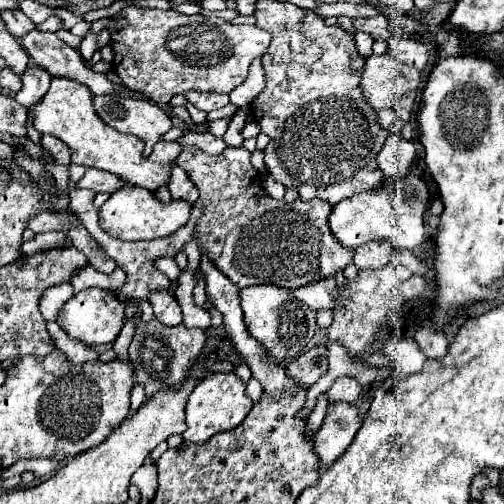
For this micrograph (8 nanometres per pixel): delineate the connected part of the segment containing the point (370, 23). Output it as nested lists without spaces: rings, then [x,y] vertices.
[[[376,16],[376,18],[356,18],[354,20],[356,30],[358,32],[366,32],[372,34],[374,38],[384,38],[388,40],[390,36],[394,36],[394,28],[388,24],[388,20],[384,16]]]

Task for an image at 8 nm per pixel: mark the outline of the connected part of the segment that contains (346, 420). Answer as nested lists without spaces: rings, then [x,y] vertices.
[[[332,402],[328,406],[322,428],[316,432],[316,454],[320,456],[320,464],[330,466],[340,454],[346,452],[356,432],[362,426],[364,416],[356,404],[348,402]]]

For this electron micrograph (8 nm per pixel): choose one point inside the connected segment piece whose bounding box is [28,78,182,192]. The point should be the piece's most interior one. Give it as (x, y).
(67, 112)

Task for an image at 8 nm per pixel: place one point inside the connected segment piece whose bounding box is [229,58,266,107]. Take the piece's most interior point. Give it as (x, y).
(242, 96)

